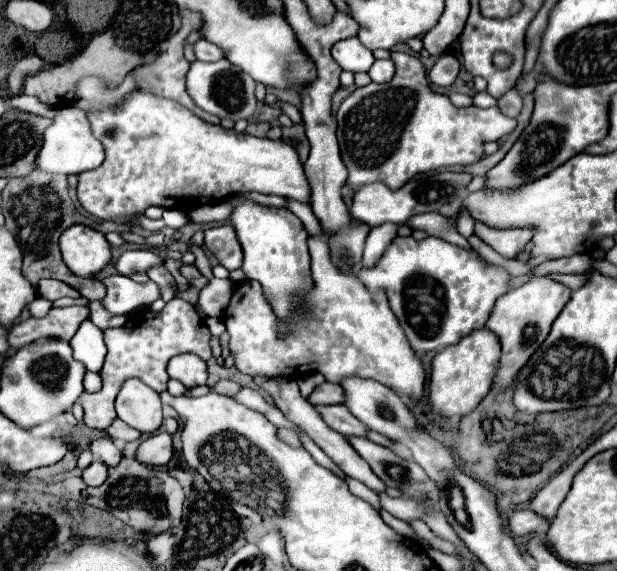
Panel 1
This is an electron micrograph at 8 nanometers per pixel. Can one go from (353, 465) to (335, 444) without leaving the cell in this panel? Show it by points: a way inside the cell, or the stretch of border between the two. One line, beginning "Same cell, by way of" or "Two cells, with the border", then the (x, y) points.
Same cell, by way of (346, 455)

